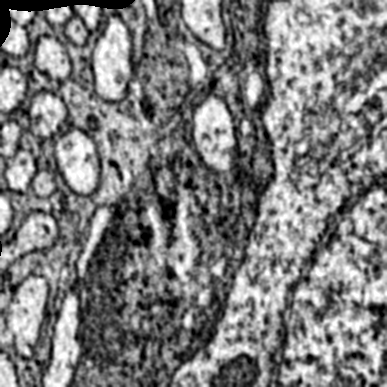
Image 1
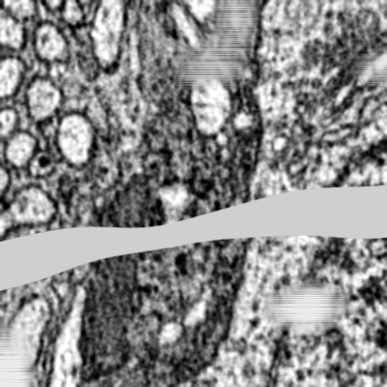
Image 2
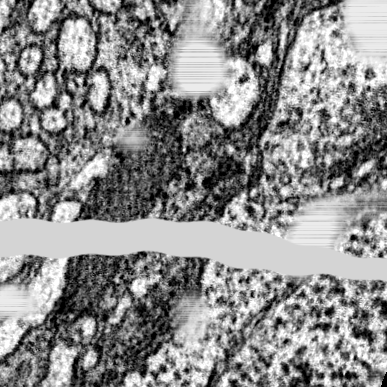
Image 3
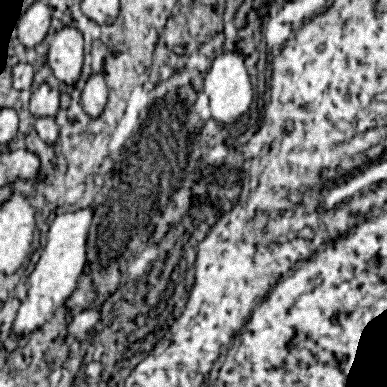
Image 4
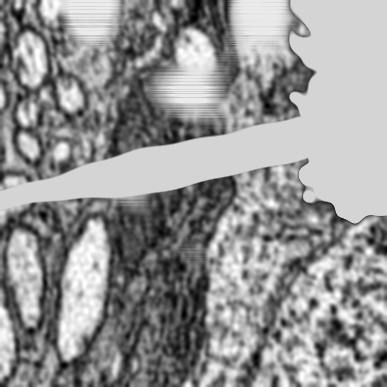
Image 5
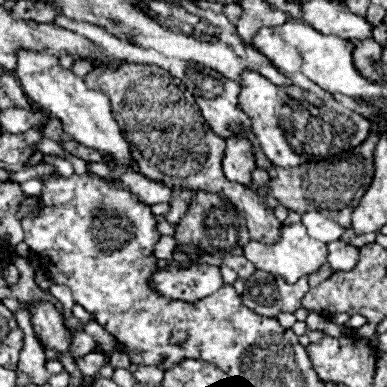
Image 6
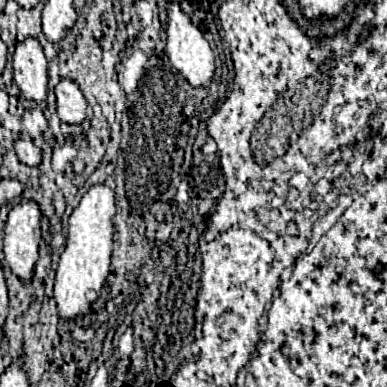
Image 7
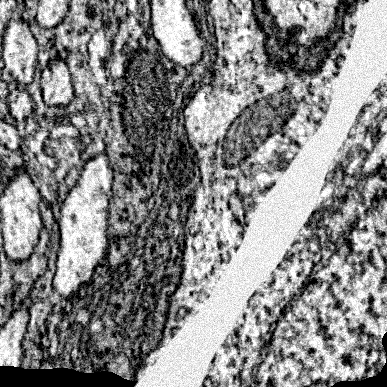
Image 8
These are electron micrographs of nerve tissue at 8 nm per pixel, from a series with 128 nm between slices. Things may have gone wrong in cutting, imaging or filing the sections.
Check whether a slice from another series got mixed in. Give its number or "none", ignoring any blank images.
6

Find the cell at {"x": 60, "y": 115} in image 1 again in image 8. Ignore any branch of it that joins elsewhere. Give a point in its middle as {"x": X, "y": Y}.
{"x": 21, "y": 50}

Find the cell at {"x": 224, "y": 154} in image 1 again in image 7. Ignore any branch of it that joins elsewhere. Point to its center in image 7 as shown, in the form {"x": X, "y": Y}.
{"x": 190, "y": 54}

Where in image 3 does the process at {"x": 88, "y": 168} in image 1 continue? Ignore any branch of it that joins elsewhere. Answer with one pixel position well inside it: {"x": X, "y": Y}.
{"x": 98, "y": 84}

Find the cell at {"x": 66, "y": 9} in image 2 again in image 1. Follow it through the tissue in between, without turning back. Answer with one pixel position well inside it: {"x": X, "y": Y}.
{"x": 76, "y": 31}

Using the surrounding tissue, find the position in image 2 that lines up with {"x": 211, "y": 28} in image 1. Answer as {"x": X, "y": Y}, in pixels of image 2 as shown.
{"x": 210, "y": 24}

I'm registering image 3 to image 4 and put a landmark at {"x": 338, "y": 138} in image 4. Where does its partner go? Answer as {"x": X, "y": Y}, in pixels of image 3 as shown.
{"x": 342, "y": 130}

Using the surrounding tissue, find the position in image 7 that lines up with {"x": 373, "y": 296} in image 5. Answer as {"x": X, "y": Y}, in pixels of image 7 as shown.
{"x": 370, "y": 277}

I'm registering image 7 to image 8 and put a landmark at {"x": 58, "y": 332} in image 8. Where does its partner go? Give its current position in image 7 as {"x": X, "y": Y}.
{"x": 72, "y": 342}

